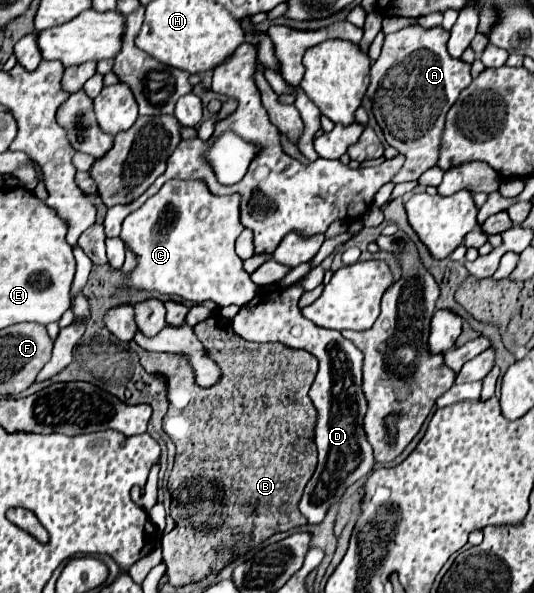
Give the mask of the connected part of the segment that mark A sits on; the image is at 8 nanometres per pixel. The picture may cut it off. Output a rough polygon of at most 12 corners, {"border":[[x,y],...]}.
{"border":[[442,27],[384,37],[366,95],[406,157],[436,165],[444,117],[472,81]]}

